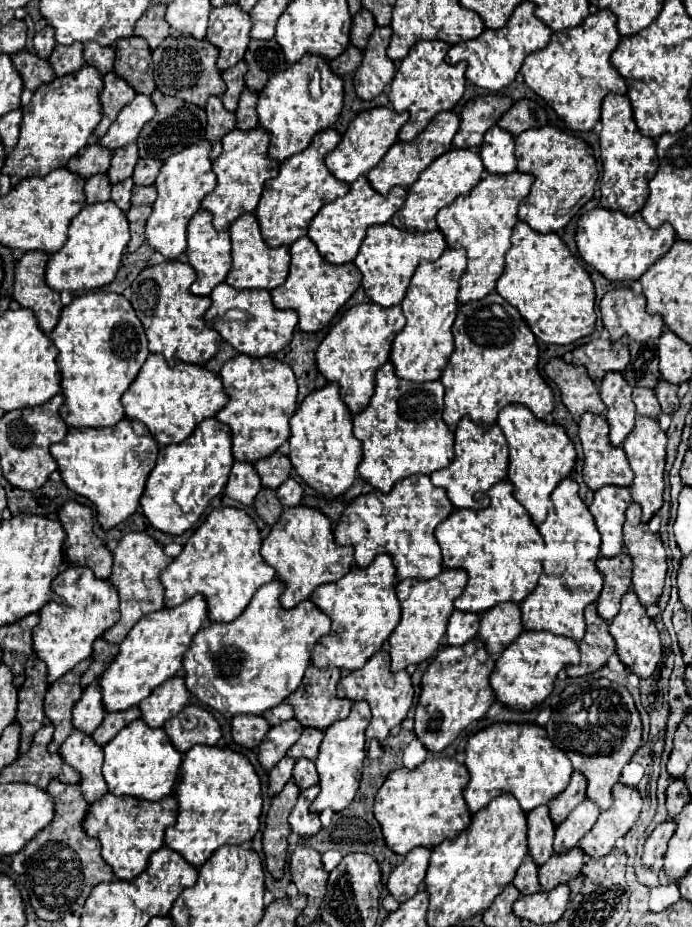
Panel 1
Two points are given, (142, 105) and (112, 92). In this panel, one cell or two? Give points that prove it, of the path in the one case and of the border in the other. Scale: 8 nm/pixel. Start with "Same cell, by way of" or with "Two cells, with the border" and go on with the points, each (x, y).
Two cells, with the border (99, 138), (109, 130), (121, 109), (133, 101), (136, 94)

